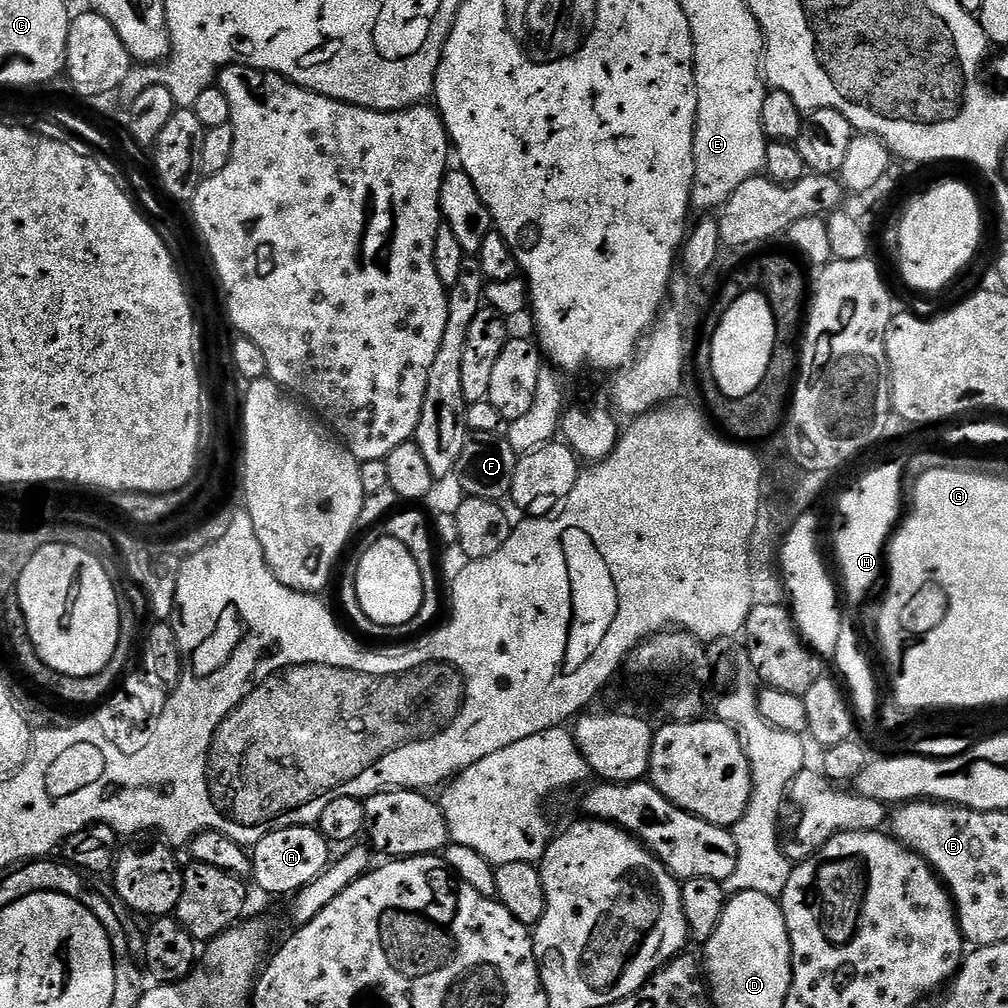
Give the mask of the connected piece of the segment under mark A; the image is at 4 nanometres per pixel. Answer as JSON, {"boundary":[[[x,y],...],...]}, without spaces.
{"boundary":[[[319,827],[279,828],[268,832],[251,849],[251,879],[264,892],[272,896],[295,894],[323,874],[330,863],[330,842],[321,834]]]}

